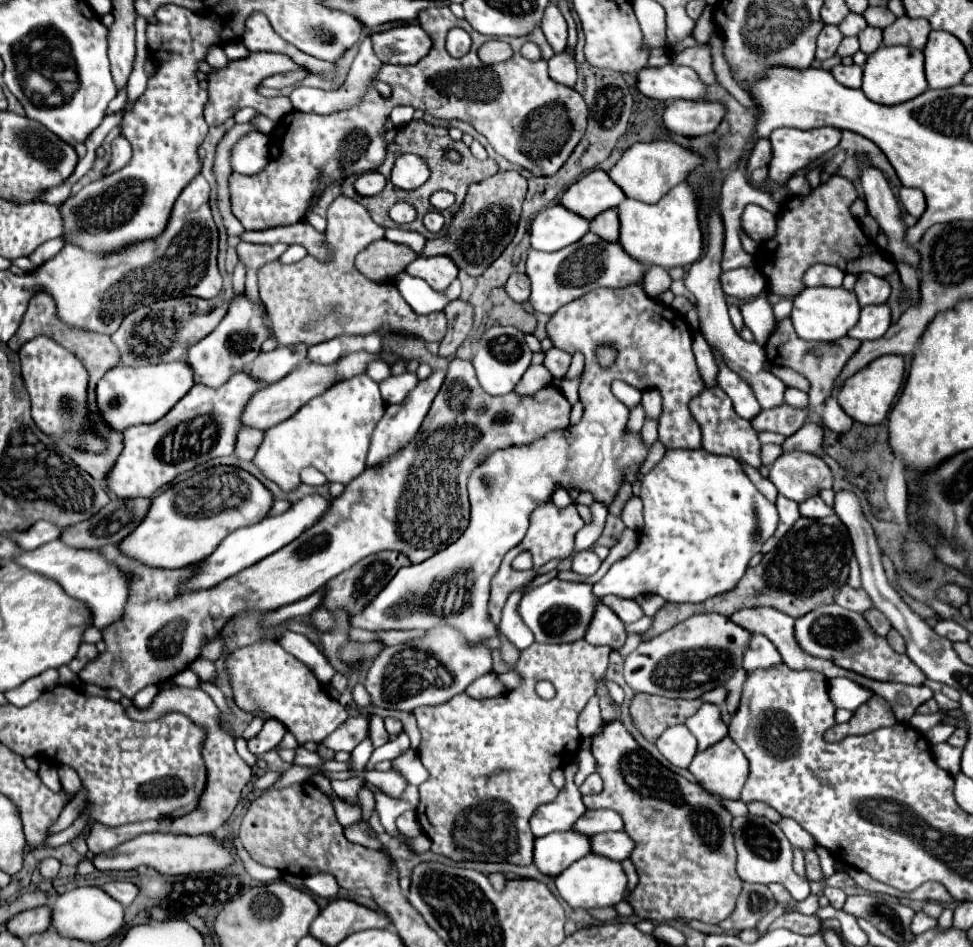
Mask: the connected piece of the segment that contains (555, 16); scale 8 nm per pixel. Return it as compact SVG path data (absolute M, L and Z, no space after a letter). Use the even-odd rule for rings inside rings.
M548 3L548 7L544 9L542 31L556 53L560 53L566 47L566 37L568 37L566 35L566 21L554 3Z

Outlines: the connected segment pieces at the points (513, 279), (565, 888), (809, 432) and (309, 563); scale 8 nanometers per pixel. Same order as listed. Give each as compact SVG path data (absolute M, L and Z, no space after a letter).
M512 273L506 281L506 293L510 299L524 303L530 297L530 279L524 273Z
M588 853L586 857L574 861L568 869L564 869L556 879L556 889L560 897L574 909L598 909L598 907L610 907L622 901L626 891L626 875L622 871L622 865L618 861L606 859L602 855Z
M806 423L800 431L790 435L782 443L782 451L808 451L818 453L822 445L822 427L814 423Z
M452 359L448 367L446 381L442 389L438 391L428 417L422 425L422 431L416 435L416 441L412 441L402 451L394 453L386 461L382 461L378 467L366 469L362 475L352 479L352 483L346 485L344 493L336 499L332 499L326 515L322 515L308 531L304 531L298 539L282 547L280 551L268 555L260 563L246 567L244 571L224 579L210 591L200 593L182 593L178 589L178 583L190 573L190 567L184 569L152 569L142 563L136 563L128 557L124 557L116 545L104 545L98 549L100 555L104 555L110 563L116 563L128 577L130 577L130 591L128 591L128 603L124 607L124 615L112 623L112 627L104 627L102 639L106 643L106 651L100 653L96 659L88 661L84 669L78 673L78 677L84 683L92 683L104 689L118 689L124 697L134 697L140 689L148 685L160 685L168 679L172 679L176 673L186 669L198 655L204 641L212 639L216 631L224 627L224 623L246 609L272 609L282 607L294 601L300 601L320 587L324 587L332 577L340 575L366 555L396 549L410 557L412 563L422 563L440 549L454 543L464 529L468 527L470 519L470 501L466 491L466 481L470 473L484 461L488 455L492 455L498 449L514 447L514 445L530 445L536 439L542 439L550 431L566 429L570 419L570 403L566 397L552 385L538 391L534 397L518 397L514 393L492 397L488 395L474 373L474 367L470 361L464 359Z

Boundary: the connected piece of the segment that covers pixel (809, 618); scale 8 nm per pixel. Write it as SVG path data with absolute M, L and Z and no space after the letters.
M822 605L804 617L796 619L794 625L796 643L802 651L812 657L834 661L838 667L864 675L876 681L896 681L906 685L924 685L924 673L908 659L908 655L896 653L888 641L874 633L864 615L854 611L842 611L838 605Z

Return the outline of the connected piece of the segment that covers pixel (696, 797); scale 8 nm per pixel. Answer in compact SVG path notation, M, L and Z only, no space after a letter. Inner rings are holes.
M610 721L602 727L592 741L592 755L596 757L596 771L604 781L604 789L598 795L584 795L582 801L588 809L614 809L620 813L624 833L634 841L630 859L640 881L630 893L628 903L634 907L636 915L658 923L672 919L698 919L706 925L716 925L726 919L736 907L744 881L736 875L736 851L730 831L732 815L722 807L720 799L706 793L698 783L690 783L682 775L662 767L648 751L638 747L620 721Z

